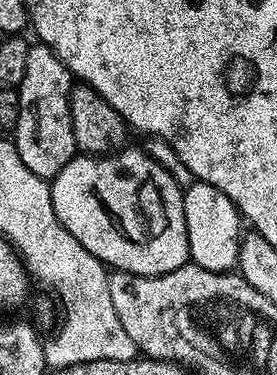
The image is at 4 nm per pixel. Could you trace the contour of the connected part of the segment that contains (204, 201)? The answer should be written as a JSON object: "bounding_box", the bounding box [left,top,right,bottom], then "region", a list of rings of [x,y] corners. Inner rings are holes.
{"bounding_box":[184,180,242,273],"region":[[[193,180],[184,189],[184,214],[191,260],[210,271],[227,273],[235,270],[242,236],[242,218],[236,204],[225,193],[218,191],[218,187],[210,187],[210,183],[205,181]]]}

